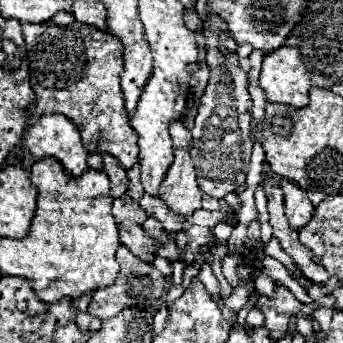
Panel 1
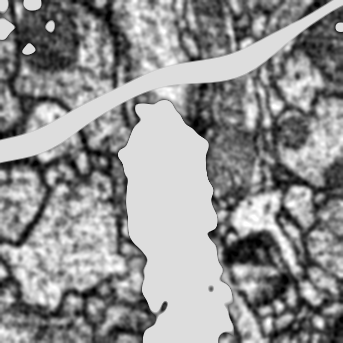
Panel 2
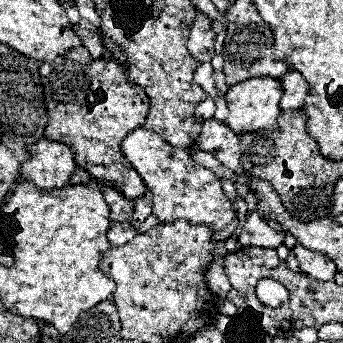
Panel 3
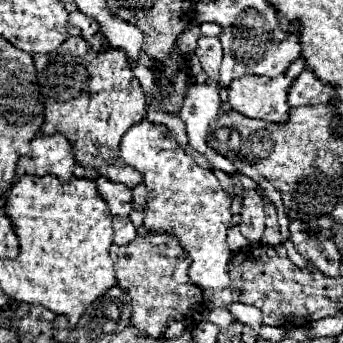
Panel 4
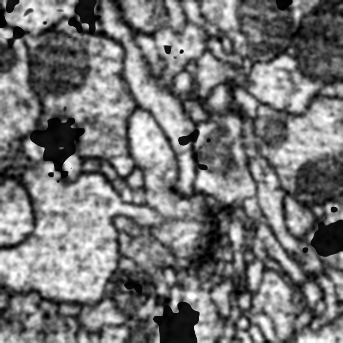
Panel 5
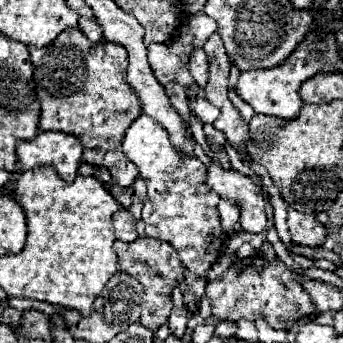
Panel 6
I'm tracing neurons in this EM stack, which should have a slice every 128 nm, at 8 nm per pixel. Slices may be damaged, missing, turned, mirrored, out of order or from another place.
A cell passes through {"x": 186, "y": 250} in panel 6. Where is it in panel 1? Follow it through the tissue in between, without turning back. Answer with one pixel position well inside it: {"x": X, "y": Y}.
{"x": 174, "y": 47}

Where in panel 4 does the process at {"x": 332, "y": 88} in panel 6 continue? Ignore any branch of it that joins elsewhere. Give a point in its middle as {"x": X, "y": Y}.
{"x": 306, "y": 90}

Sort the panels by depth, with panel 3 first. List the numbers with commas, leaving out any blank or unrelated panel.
3, 4, 6, 5, 1, 2

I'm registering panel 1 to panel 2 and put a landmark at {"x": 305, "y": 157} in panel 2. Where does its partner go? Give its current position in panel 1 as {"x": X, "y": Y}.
{"x": 296, "y": 141}

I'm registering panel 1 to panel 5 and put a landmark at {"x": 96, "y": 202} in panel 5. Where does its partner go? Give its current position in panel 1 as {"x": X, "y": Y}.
{"x": 96, "y": 202}

